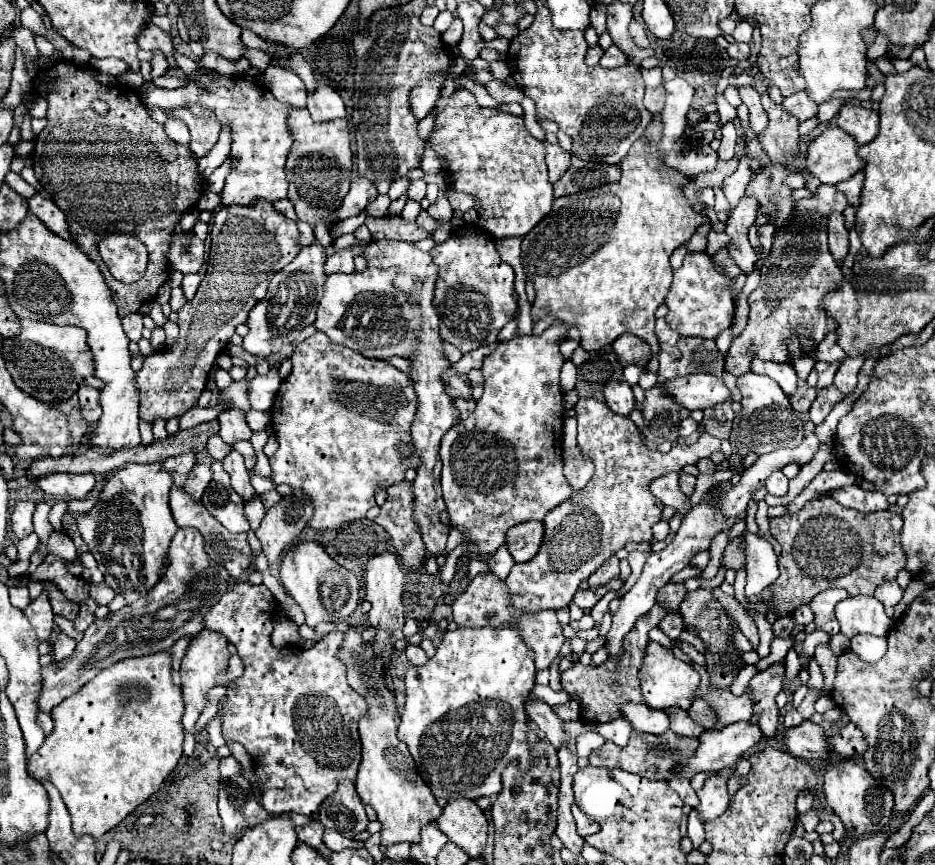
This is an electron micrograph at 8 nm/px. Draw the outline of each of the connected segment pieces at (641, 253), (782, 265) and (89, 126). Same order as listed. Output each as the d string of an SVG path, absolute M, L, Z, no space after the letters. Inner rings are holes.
M655 114L653 120L649 122L649 126L645 128L643 136L633 144L633 148L629 150L629 154L625 156L625 160L619 164L621 166L621 180L619 182L613 182L609 186L601 186L601 188L595 188L595 190L585 190L585 192L579 192L579 194L573 194L573 196L563 196L563 198L557 198L553 202L553 208L551 212L523 238L523 244L521 244L521 264L523 264L523 270L525 270L525 276L535 284L535 302L533 302L533 320L539 320L543 316L555 316L567 324L573 324L577 326L580 332L580 346L583 346L587 352L591 350L601 350L605 348L607 344L611 344L617 336L621 336L623 332L633 332L637 336L641 336L643 340L649 342L653 354L657 354L660 350L660 344L657 336L653 334L653 328L655 328L655 310L657 306L663 304L667 292L669 292L669 286L671 286L671 266L669 266L669 256L673 254L673 250L677 246L681 246L683 242L687 242L693 232L705 224L709 218L705 214L705 204L701 202L701 192L703 188L714 188L723 186L723 180L727 176L731 176L735 170L737 170L738 159L733 158L727 161L719 160L715 170L709 170L709 172L701 172L697 176L687 176L687 174L681 174L679 170L675 168L669 168L665 164L665 160L659 156L659 144L661 144L661 136L663 136L663 122L661 122L661 116Z
M821 184L817 196L797 202L793 224L789 230L775 234L771 254L761 266L761 282L749 296L749 322L731 342L725 356L725 372L735 378L751 372L753 356L769 362L793 364L793 360L809 356L811 350L837 328L837 324L821 312L819 302L825 288L837 288L841 282L841 268L827 248L827 218L845 208L845 194L829 184Z
M61 62L55 84L47 86L45 82L35 82L33 90L48 104L47 128L35 138L35 176L45 194L63 210L73 240L75 234L77 240L125 234L135 236L147 246L147 270L135 284L117 282L100 256L95 257L113 292L119 316L125 318L131 312L139 312L141 304L153 300L159 286L169 278L167 248L171 232L179 224L183 212L193 208L203 192L197 160L189 148L167 138L163 124L147 116L147 108L133 88L99 84L95 70ZM93 100L107 102L109 112L99 116L91 108Z

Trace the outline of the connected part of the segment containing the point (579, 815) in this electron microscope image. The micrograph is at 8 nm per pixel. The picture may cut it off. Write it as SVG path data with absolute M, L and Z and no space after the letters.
M573 804L573 816L575 816L575 824L577 824L577 834L579 836L583 836L583 838L587 838L587 836L591 836L591 834L595 834L595 832L599 832L599 824L593 820L593 818L589 818L589 816L585 816L579 808L577 808L577 804Z

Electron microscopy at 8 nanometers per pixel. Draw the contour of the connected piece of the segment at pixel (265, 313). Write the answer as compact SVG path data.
M313 242L309 248L303 248L291 264L287 264L273 280L269 282L269 292L265 300L259 300L255 308L249 312L249 332L243 338L243 348L253 356L253 358L263 358L269 360L269 356L281 352L283 346L295 342L299 332L313 324L315 320L315 310L303 302L319 302L321 292L323 292L323 282L327 280L327 274L323 270L327 256L323 252L323 246L319 242Z

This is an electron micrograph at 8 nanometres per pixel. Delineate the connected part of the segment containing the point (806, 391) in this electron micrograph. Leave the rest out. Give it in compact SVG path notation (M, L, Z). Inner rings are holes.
M799 382L797 392L791 396L791 406L793 406L793 410L797 410L797 412L807 412L809 406L813 404L815 396L817 396L815 388L811 388L807 382Z

